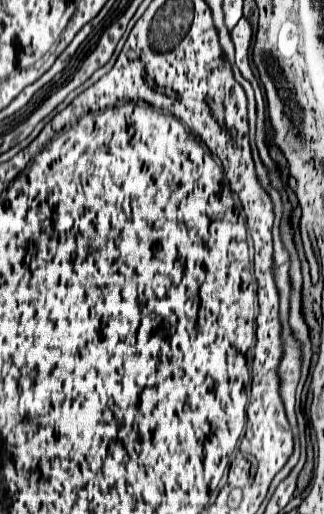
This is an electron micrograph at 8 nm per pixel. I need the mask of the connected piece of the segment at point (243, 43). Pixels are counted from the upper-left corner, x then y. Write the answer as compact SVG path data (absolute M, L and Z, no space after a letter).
M241 19L233 31L231 31L231 41L235 45L235 65L239 67L241 75L251 81L251 85L257 85L253 71L249 67L249 41L251 41L251 25L247 19Z

